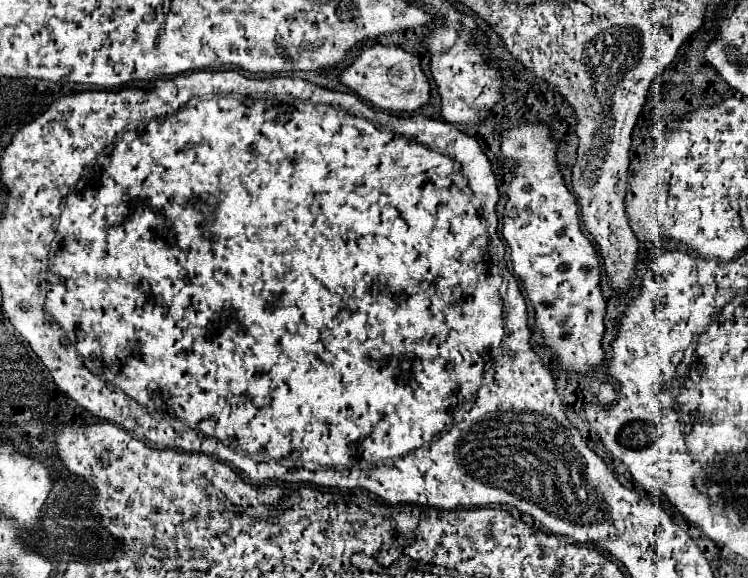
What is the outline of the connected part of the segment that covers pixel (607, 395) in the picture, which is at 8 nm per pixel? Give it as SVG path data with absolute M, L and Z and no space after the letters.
M600 382L600 390L596 392L596 398L600 402L612 402L616 398L616 390L610 382Z

